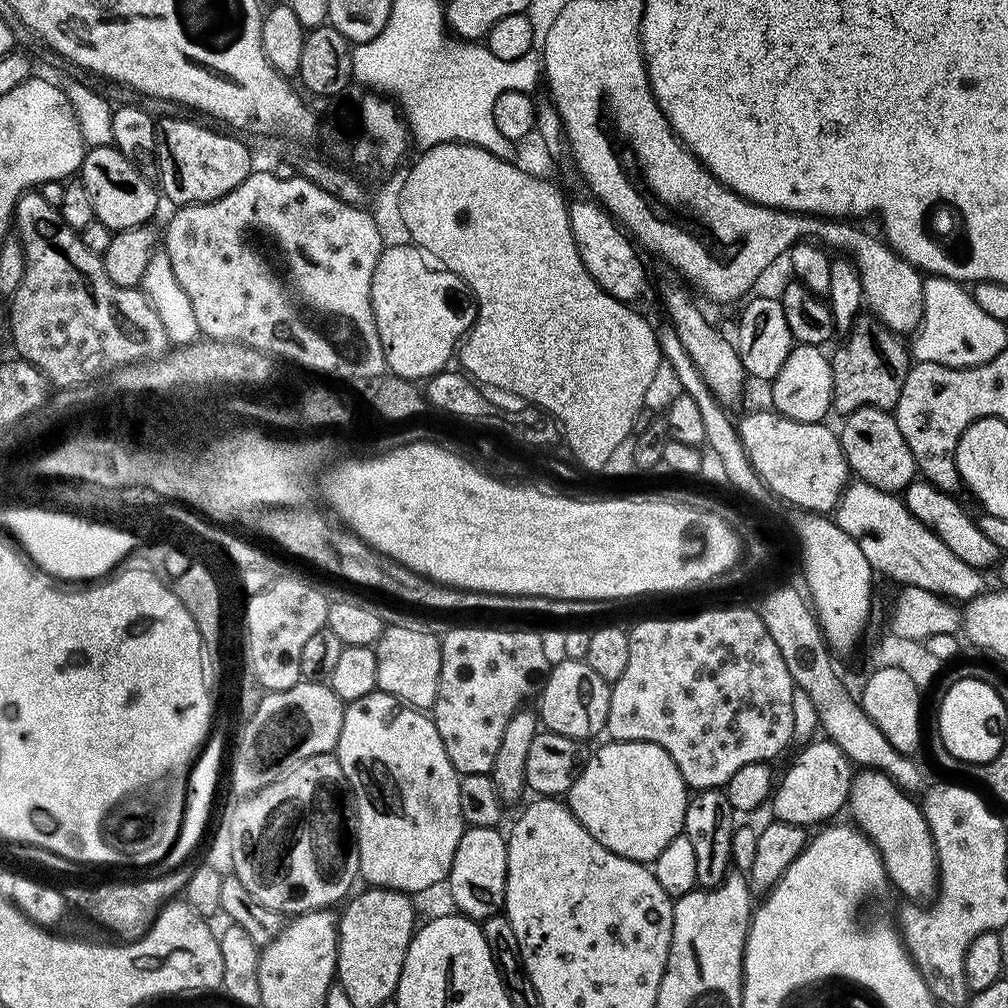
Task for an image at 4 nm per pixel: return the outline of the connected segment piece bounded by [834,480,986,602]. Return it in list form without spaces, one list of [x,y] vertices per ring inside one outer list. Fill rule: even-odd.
[[[856,480],[849,483],[840,496],[840,502],[834,509],[834,519],[839,528],[846,530],[846,534],[858,542],[858,550],[866,554],[866,562],[870,562],[873,573],[882,572],[897,580],[897,585],[930,590],[956,602],[967,602],[985,591],[986,584],[980,577],[983,575],[966,566],[966,562],[962,562],[962,558],[942,542],[942,538],[914,518],[899,495]]]

